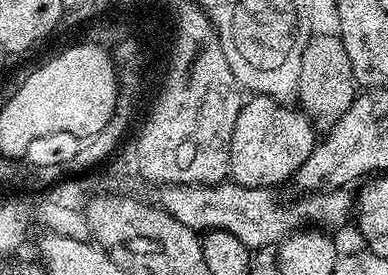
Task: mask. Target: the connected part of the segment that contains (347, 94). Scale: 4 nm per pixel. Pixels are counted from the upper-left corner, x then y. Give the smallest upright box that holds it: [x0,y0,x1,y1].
[295,32,358,131]

